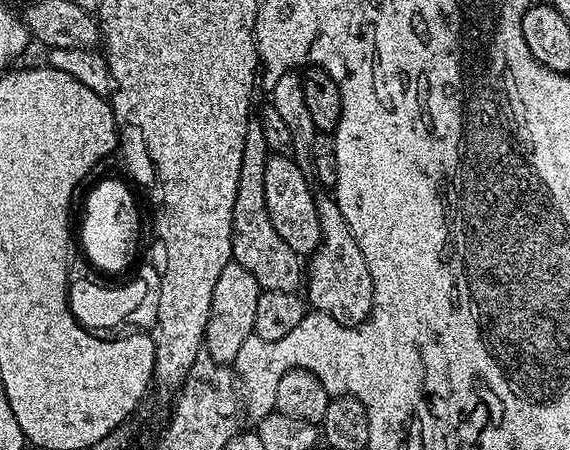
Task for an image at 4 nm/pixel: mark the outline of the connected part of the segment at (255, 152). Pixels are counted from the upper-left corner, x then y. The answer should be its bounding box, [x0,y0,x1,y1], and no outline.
[232,122,302,292]

